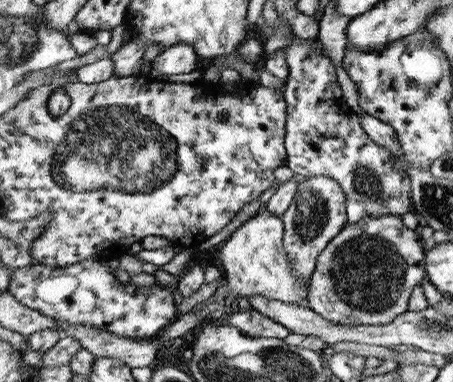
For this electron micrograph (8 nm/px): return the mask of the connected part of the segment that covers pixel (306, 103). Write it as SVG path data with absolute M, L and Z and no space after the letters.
M293 35L291 44L284 49L289 63L289 78L285 81L283 91L289 113L288 137L285 143L289 162L286 166L290 167L294 174L320 175L334 179L344 193L347 221L350 224L358 223L368 215L404 215L413 207L412 184L407 171L389 149L378 145L362 128L360 116L352 111L342 96L331 59L327 58L322 50L313 46L317 42L318 39L299 39Z

